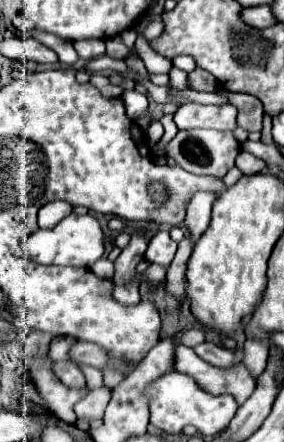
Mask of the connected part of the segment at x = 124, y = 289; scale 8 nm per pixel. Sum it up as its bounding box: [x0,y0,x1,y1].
[113,282,139,306]

